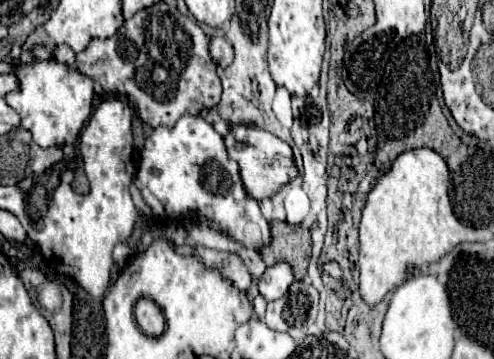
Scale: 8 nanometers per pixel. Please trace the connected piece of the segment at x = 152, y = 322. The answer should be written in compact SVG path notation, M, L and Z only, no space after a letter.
M140 299L136 303L134 315L136 315L136 323L138 323L140 331L144 331L144 335L158 337L166 327L166 319L164 319L160 307L156 303L152 303L150 299Z

